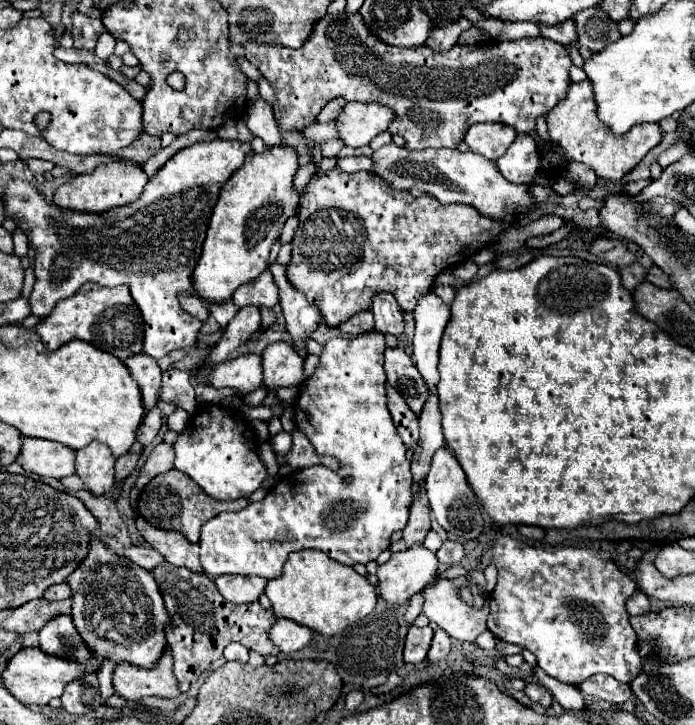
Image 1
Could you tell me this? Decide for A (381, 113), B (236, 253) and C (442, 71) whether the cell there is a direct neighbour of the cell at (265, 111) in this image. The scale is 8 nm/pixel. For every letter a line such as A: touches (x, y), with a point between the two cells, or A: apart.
A: apart
B: touches (273, 145)
C: touches (274, 117)

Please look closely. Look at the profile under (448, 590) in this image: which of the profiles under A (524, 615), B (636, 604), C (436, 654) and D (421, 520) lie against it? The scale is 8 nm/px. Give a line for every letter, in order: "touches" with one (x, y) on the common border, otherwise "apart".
A: touches (488, 611)
B: apart
C: touches (445, 631)
D: apart

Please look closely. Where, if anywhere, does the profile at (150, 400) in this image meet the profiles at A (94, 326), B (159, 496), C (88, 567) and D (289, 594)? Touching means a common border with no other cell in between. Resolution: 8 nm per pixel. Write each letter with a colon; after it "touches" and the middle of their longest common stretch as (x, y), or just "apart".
A: touches (133, 355)
B: apart
C: apart
D: apart

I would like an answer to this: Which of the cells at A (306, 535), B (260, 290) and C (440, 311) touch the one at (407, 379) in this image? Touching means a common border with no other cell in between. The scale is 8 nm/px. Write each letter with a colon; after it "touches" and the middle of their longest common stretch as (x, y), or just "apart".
A: touches (384, 363)
B: apart
C: touches (420, 375)

